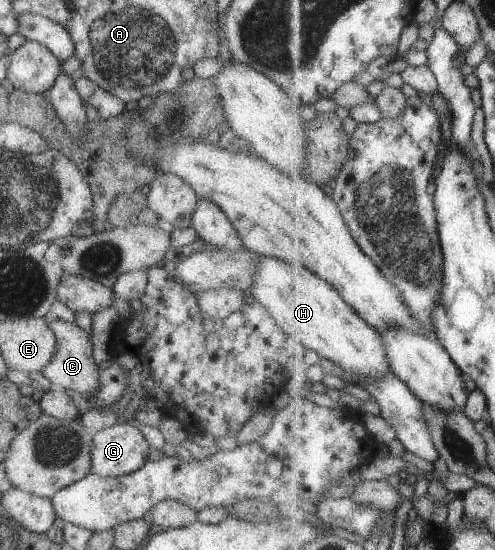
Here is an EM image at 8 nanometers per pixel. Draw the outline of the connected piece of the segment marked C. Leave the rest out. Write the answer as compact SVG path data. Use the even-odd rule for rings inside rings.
M49 316L46 318L47 327L51 329L55 336L55 353L51 361L40 370L52 387L59 387L63 390L77 391L83 398L93 395L99 387L97 381L97 364L92 356L92 339L83 329L79 329L71 321L63 321L60 318Z

